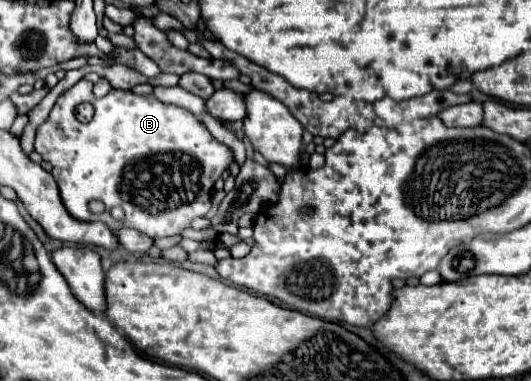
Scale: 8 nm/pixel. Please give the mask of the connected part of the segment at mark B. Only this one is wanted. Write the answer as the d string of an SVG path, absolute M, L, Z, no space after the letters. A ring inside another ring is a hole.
M88 80L76 82L70 90L66 90L64 94L58 96L58 100L56 100L52 112L50 112L50 118L48 118L46 122L42 122L42 124L36 128L36 146L34 146L34 150L36 150L44 160L48 160L48 162L52 164L52 174L54 174L54 180L58 182L60 198L62 198L64 206L66 206L66 210L68 210L68 214L70 214L72 218L76 218L76 220L80 220L80 222L96 222L96 220L100 220L100 222L104 222L108 228L112 228L112 232L116 232L116 230L122 228L122 226L134 228L134 230L138 230L138 232L142 232L142 234L146 234L146 236L150 236L150 238L176 236L176 234L180 234L184 228L190 226L192 218L196 218L196 216L206 216L206 212L210 210L210 192L212 192L212 186L214 186L214 182L222 176L222 172L230 166L230 162L232 162L232 158L234 158L234 156L232 156L232 150L230 150L228 146L220 144L218 140L214 140L212 134L210 134L210 132L206 130L206 126L202 124L202 120L198 120L198 118L196 118L194 114L190 114L188 110L184 110L184 108L180 108L180 106L164 104L164 102L160 102L154 94L138 96L138 94L132 94L130 90L110 90L104 98L96 98L96 96L92 94L92 82L88 82ZM80 102L90 102L90 104L94 106L94 118L92 118L88 124L78 122L76 116L74 116L74 108L76 108ZM90 200L102 200L102 202L106 204L106 212L104 212L104 214L94 214L94 212L90 212L90 208L88 208ZM114 206L120 206L120 208L126 212L126 218L124 218L122 222L118 222L118 220L112 218L110 210L112 210Z

